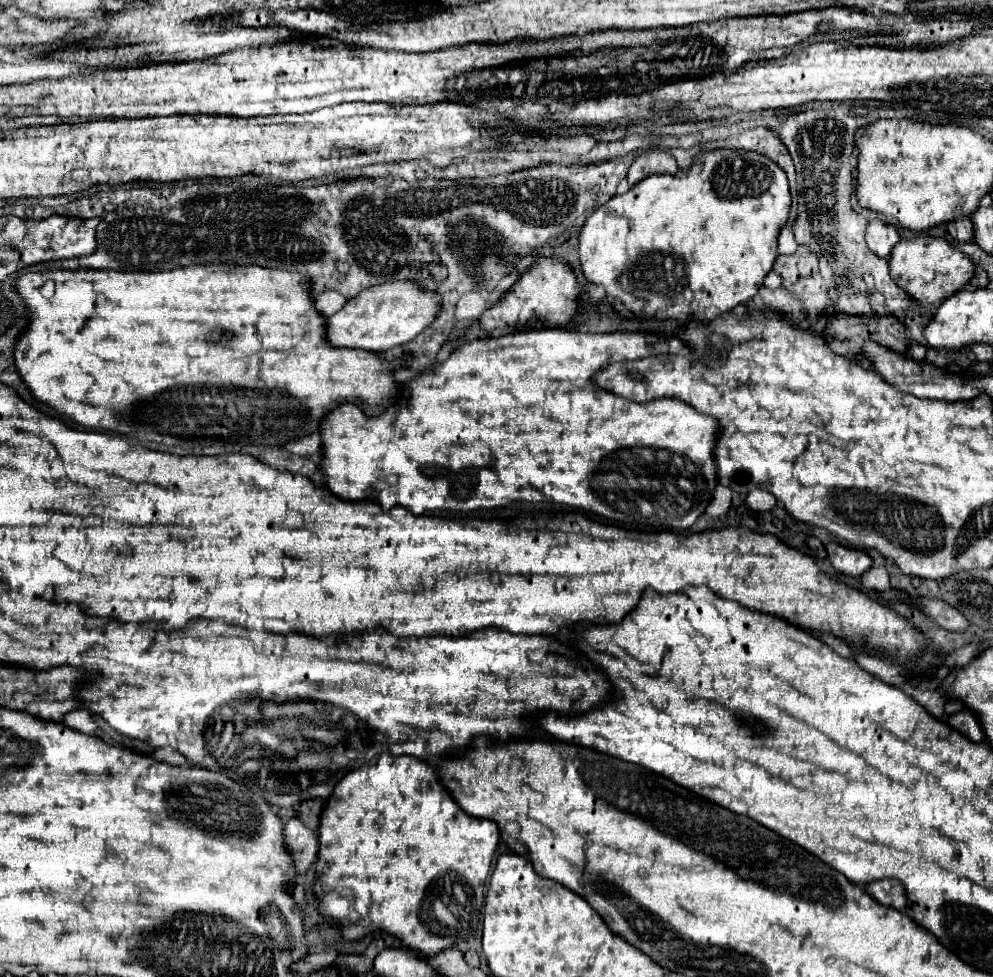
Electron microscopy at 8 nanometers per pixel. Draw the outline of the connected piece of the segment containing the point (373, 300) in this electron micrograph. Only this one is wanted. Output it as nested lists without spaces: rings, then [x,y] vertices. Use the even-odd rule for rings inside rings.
[[[389,282],[389,284],[369,286],[359,296],[351,298],[339,312],[335,312],[331,318],[327,318],[325,340],[335,348],[359,348],[359,350],[367,350],[367,352],[391,350],[391,348],[397,348],[409,340],[413,340],[425,326],[429,326],[433,322],[433,318],[437,316],[439,304],[441,304],[441,300],[437,294],[423,290],[415,282]]]

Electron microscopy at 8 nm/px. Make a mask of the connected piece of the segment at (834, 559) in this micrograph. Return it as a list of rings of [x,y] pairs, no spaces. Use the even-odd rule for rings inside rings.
[[[833,544],[833,546],[829,546],[827,554],[829,554],[833,568],[847,576],[861,576],[863,572],[867,572],[871,568],[871,558],[861,550]]]

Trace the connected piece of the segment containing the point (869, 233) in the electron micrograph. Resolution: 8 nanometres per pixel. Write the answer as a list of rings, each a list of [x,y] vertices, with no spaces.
[[[873,220],[867,224],[865,240],[867,240],[869,250],[873,250],[877,256],[887,258],[891,248],[899,242],[899,234],[891,224],[885,224],[881,220]]]

